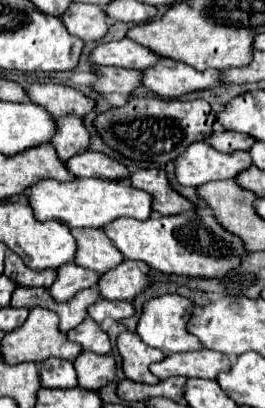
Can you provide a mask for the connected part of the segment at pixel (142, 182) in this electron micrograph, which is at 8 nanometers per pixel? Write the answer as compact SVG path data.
M143 168L131 174L131 184L139 190L151 192L153 196L153 210L161 212L163 216L171 214L183 214L193 208L193 202L189 202L185 196L181 196L177 190L173 190L167 172L163 168Z

